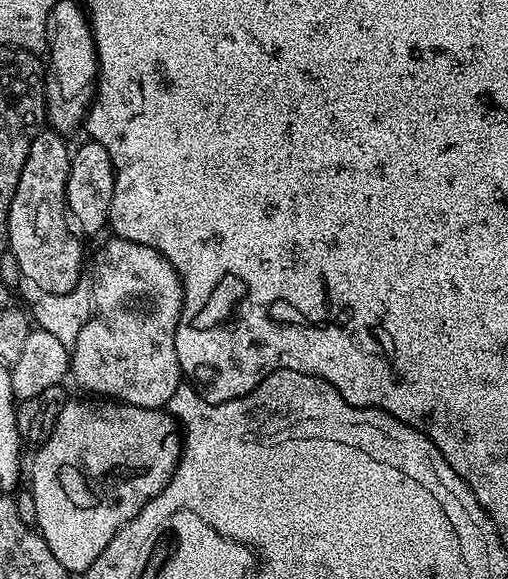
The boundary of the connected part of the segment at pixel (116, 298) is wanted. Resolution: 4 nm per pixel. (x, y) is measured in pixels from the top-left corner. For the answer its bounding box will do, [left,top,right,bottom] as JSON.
[71,237,183,409]

